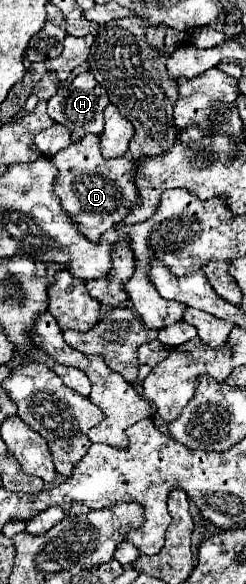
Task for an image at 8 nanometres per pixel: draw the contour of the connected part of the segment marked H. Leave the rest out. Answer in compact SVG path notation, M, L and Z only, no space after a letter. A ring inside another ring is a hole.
M85 71L77 75L71 85L61 85L57 89L57 93L47 101L47 111L55 123L65 125L69 129L73 143L77 143L87 133L93 133L93 135L103 133L103 111L107 105L109 105L107 91L95 81L95 77L89 71Z

